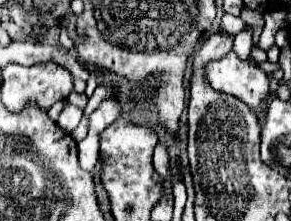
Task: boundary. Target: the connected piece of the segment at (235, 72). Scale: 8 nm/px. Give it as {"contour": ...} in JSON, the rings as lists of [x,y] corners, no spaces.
{"contour":[[[228,53],[222,61],[208,63],[206,79],[214,89],[238,97],[254,111],[262,107],[270,93],[268,75],[250,61],[240,61],[234,53]]]}

